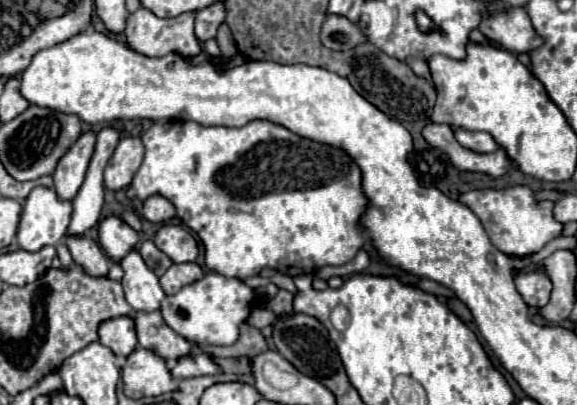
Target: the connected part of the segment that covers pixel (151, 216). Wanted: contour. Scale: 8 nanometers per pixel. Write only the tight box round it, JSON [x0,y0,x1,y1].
[143,195,175,223]

